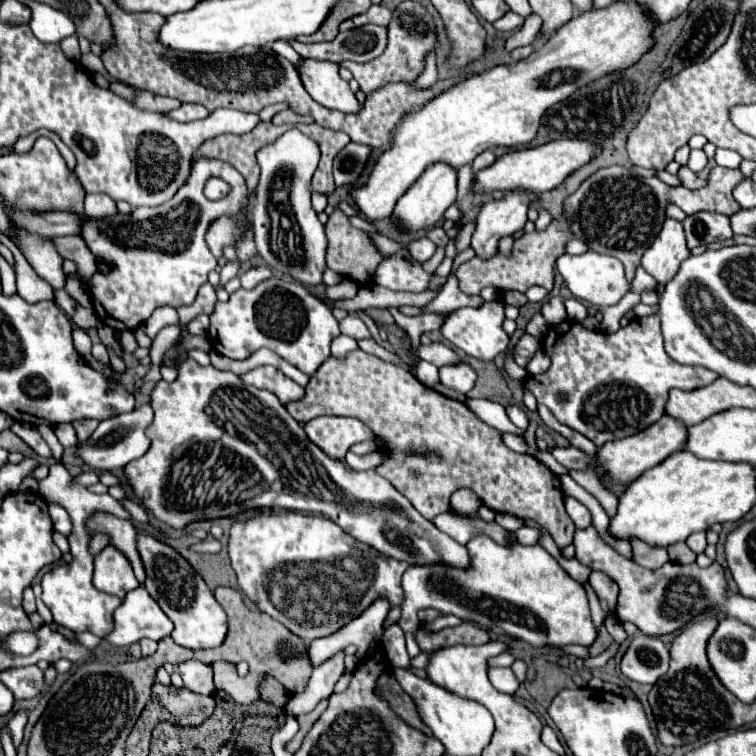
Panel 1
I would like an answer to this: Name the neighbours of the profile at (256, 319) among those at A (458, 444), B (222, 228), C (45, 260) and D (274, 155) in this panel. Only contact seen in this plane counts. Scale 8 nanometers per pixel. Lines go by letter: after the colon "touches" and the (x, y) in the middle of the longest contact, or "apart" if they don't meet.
A: touches (319, 365)
B: apart
C: apart
D: touches (293, 279)

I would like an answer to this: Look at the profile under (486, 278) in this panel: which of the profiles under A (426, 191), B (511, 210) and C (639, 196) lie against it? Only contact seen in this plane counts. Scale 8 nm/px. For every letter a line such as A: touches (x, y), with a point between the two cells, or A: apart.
A: apart
B: touches (486, 258)
C: touches (567, 225)

